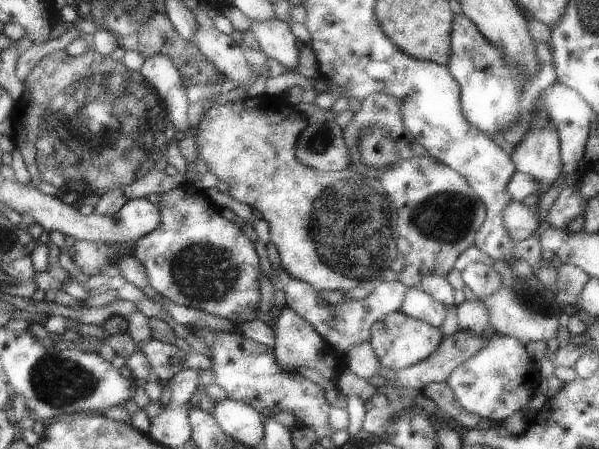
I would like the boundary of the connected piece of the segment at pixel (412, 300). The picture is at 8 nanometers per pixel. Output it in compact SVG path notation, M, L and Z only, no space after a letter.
M408 287L405 291L405 299L401 303L401 312L410 317L430 322L431 325L443 325L446 319L448 307L439 301L435 301L429 293L425 293L419 287Z

